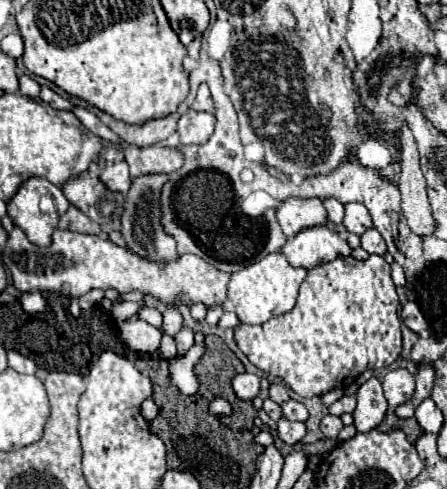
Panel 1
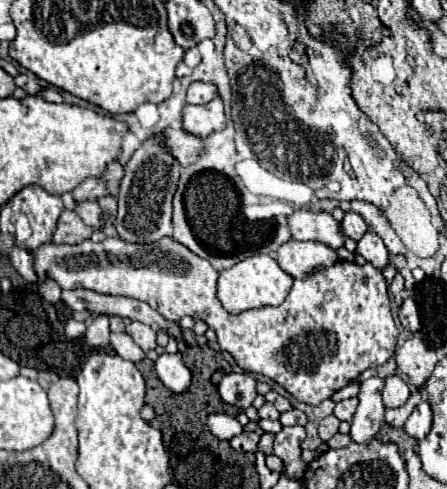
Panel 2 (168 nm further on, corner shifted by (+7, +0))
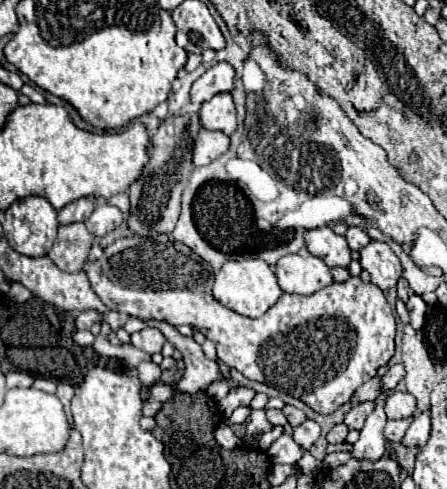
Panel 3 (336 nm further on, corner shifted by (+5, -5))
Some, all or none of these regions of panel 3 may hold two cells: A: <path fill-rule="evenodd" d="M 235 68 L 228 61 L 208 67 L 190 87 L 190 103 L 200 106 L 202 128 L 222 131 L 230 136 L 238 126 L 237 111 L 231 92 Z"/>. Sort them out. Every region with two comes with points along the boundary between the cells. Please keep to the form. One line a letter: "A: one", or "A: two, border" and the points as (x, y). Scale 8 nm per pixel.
A: two, border (230, 92), (218, 92), (201, 106)

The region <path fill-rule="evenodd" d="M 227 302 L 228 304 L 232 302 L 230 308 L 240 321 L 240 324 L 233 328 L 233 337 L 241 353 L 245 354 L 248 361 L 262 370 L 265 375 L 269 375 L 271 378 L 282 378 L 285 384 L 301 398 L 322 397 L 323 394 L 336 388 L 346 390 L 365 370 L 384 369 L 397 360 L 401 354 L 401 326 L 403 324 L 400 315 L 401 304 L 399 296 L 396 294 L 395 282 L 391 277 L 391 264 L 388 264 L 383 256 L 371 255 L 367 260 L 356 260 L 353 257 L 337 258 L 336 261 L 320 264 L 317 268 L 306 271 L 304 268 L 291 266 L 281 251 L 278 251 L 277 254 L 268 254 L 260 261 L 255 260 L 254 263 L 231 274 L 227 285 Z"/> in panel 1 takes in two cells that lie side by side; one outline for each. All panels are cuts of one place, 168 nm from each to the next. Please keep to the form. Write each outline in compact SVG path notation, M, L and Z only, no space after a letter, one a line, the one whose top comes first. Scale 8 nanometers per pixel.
M281 251L277 254L268 254L260 261L255 260L254 263L230 275L227 285L227 302L228 304L232 302L230 308L240 323L259 325L273 316L292 310L298 299L300 284L306 276L306 269L291 266Z
M371 255L367 260L356 260L353 257L337 258L336 261L320 264L317 268L307 271L306 278L300 284L296 305L292 307L292 310L285 312L285 314L273 316L270 320L259 325L240 323L234 326L233 337L241 353L245 354L245 357L248 357L248 361L253 366L256 366L256 368L259 368L259 370L262 370L265 375L269 375L271 378L282 378L285 384L293 392L296 392L298 397L322 397L323 394L336 388L346 390L365 370L379 371L380 369L384 369L384 367L390 366L399 358L402 350L401 326L403 324L400 315L400 305L399 296L396 294L395 282L393 282L393 278L391 277L391 264L388 264L383 256Z

